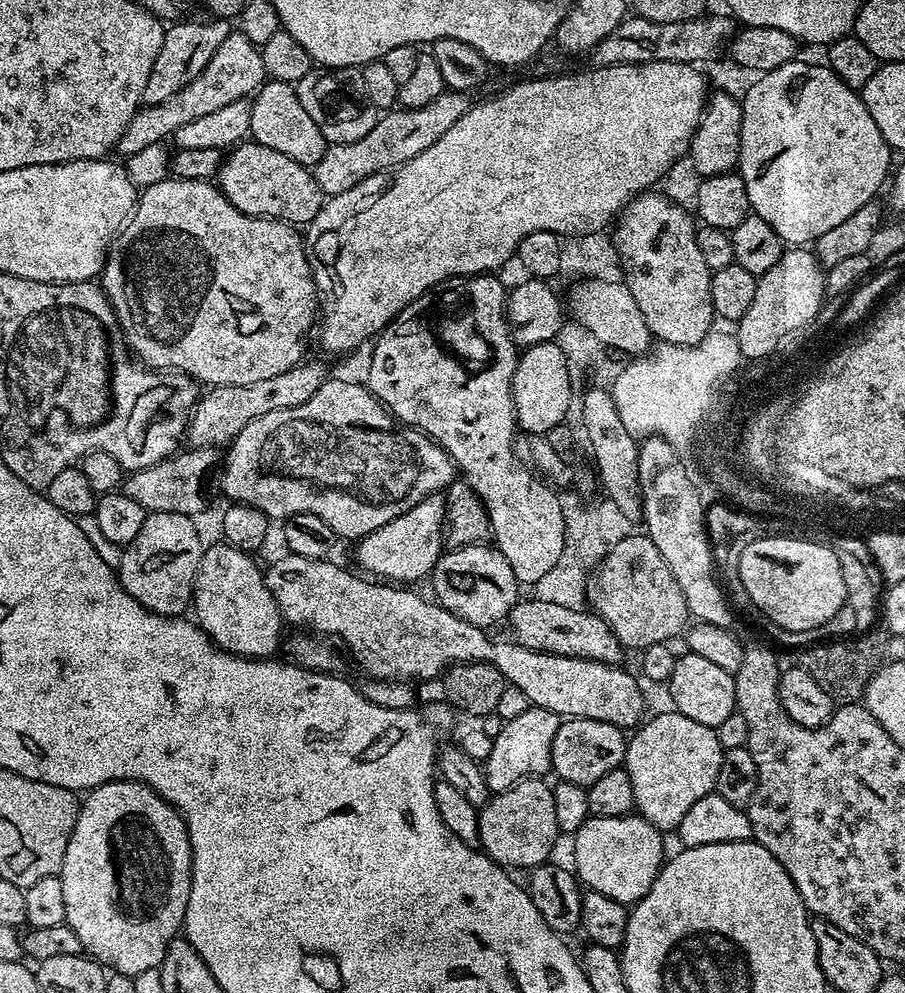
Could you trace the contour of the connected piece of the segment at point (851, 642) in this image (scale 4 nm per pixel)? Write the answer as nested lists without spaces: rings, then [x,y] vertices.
[[[873,626],[867,631],[849,635],[847,638],[836,638],[831,642],[821,642],[815,646],[805,647],[799,653],[801,654],[798,660],[799,667],[804,668],[806,674],[810,674],[810,678],[814,678],[814,682],[818,682],[818,686],[822,686],[822,690],[826,690],[826,694],[830,694],[830,698],[837,705],[857,703],[868,688],[868,683],[872,681],[872,676],[885,663],[884,651],[889,635],[887,628]]]

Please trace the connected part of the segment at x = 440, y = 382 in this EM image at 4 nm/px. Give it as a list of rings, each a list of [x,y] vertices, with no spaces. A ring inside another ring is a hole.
[[[481,274],[465,283],[468,285],[461,290],[456,300],[456,312],[464,316],[464,340],[458,341],[453,348],[448,340],[436,340],[436,328],[432,320],[438,319],[440,312],[436,308],[428,312],[427,295],[406,305],[371,345],[372,361],[368,364],[366,387],[400,423],[420,429],[446,450],[464,483],[479,493],[491,520],[491,539],[506,562],[510,562],[514,578],[520,582],[537,582],[538,578],[545,577],[557,565],[558,558],[562,556],[563,516],[557,493],[516,456],[514,445],[518,425],[516,407],[512,401],[512,383],[516,373],[518,346],[513,342],[512,330],[508,327],[506,287],[498,277],[496,274]],[[479,344],[481,354],[488,356],[488,360],[475,364],[472,361],[472,348]]]

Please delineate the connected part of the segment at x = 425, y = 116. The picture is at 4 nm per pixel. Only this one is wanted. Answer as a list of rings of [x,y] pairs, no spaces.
[[[446,90],[434,102],[421,108],[400,108],[388,110],[377,119],[374,130],[366,134],[366,138],[358,138],[358,142],[342,142],[328,144],[322,158],[314,165],[314,175],[318,186],[325,197],[337,196],[350,186],[358,186],[366,178],[376,176],[379,172],[391,173],[393,170],[413,160],[422,150],[434,146],[462,114],[466,114],[470,107],[470,100],[463,92]]]

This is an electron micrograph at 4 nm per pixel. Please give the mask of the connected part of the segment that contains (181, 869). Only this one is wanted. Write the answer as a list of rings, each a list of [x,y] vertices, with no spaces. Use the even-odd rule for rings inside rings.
[[[115,780],[109,784],[99,784],[81,799],[78,822],[74,822],[74,834],[70,834],[70,846],[66,846],[66,858],[62,862],[59,878],[62,882],[62,891],[66,902],[64,923],[70,926],[70,930],[74,930],[74,934],[78,934],[84,952],[91,959],[99,962],[105,969],[121,972],[130,977],[142,974],[142,970],[159,968],[170,942],[181,935],[186,914],[186,902],[190,902],[192,851],[190,850],[186,822],[180,817],[180,812],[175,806],[166,802],[150,785],[143,784],[141,780]]]

